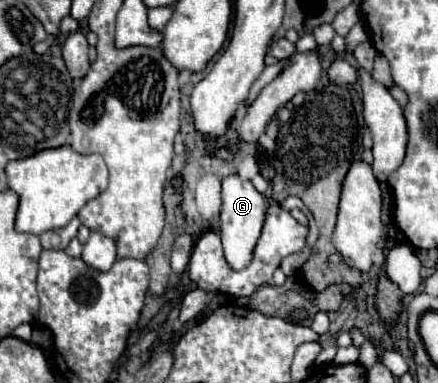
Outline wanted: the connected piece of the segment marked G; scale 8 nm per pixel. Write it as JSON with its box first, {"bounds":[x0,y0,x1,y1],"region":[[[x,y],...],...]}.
{"bounds":[220,174,266,270],"region":[[[230,174],[222,180],[222,210],[220,210],[220,236],[224,256],[234,270],[242,270],[250,264],[254,246],[260,238],[260,230],[266,216],[266,200],[252,186],[250,180],[242,180],[238,174]]]}

